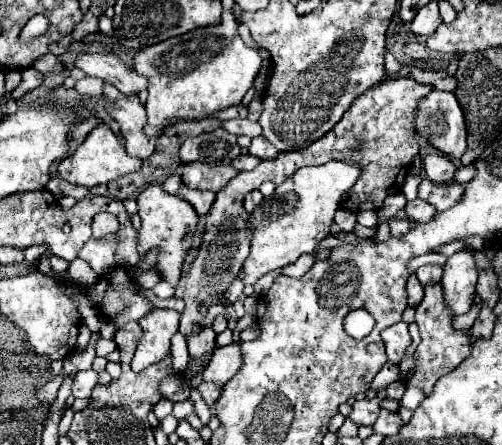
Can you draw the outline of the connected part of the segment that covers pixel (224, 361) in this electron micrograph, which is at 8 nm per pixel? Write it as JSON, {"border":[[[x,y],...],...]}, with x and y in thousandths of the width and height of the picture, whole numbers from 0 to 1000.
{"border":[[[472,769],[444,778],[444,782],[428,782],[420,813],[412,818],[412,827],[404,831],[404,854],[408,858],[432,858],[432,863],[448,863],[460,845],[468,845],[484,822],[484,804],[480,804],[480,782]]]}

